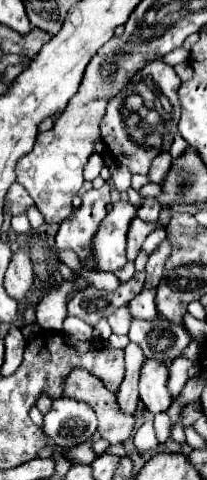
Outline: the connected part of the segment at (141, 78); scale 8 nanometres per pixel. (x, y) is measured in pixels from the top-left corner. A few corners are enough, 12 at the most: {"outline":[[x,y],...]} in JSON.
{"outline":[[157,59],[101,121],[113,159],[147,175],[171,147],[181,81]]}

